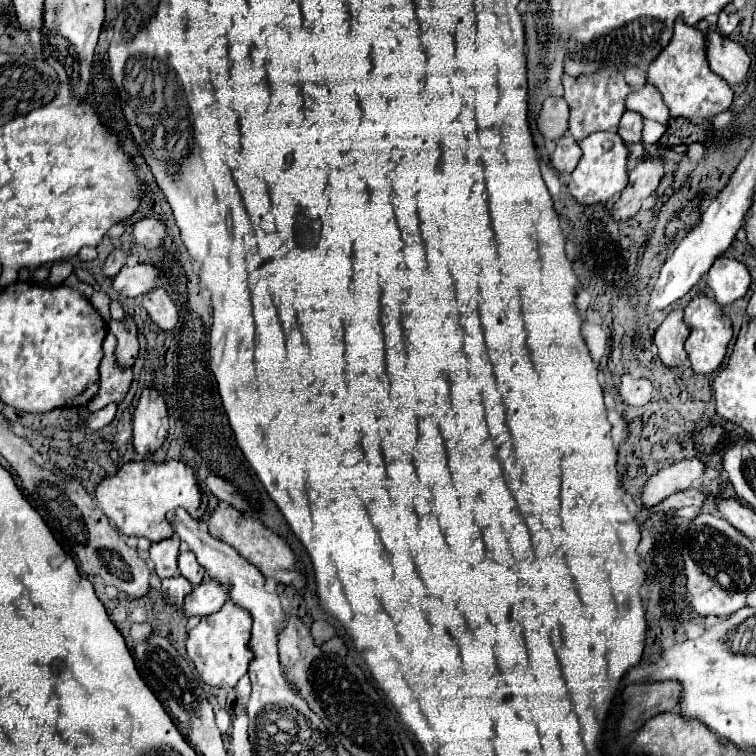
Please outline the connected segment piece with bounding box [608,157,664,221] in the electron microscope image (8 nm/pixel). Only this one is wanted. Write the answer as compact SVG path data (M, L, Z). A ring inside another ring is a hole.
M648 157L642 163L638 163L628 177L626 189L612 205L608 205L610 217L614 221L626 221L634 217L640 211L642 203L656 191L662 175L664 175L664 161L660 161L658 157Z

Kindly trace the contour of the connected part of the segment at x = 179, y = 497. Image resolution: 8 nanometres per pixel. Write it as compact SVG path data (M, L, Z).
M130 461L116 475L102 479L102 483L96 487L96 501L108 519L120 529L120 533L128 537L146 537L152 543L172 537L174 529L166 521L166 513L170 509L182 507L198 521L208 509L208 495L198 487L194 471L180 461Z

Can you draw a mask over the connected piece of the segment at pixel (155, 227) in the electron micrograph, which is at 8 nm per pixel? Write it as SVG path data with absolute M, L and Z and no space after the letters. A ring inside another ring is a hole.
M142 219L134 225L134 237L140 245L144 245L146 249L156 249L164 243L166 237L166 225L158 219Z

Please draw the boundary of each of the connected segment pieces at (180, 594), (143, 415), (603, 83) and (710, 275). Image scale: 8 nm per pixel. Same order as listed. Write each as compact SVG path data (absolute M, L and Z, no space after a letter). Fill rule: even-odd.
M170 577L162 581L162 593L170 605L180 607L184 603L184 597L192 593L192 585L184 577Z
M146 389L134 411L134 449L138 455L154 453L168 435L168 411L158 391Z
M602 67L600 71L586 75L586 77L562 77L564 83L564 99L570 107L570 133L576 139L584 139L594 131L616 131L618 129L618 121L622 117L622 113L626 111L624 107L624 99L628 93L640 89L646 81L646 71L642 67Z
M720 255L706 273L706 285L714 291L716 303L724 307L744 297L750 285L750 273L740 261Z

